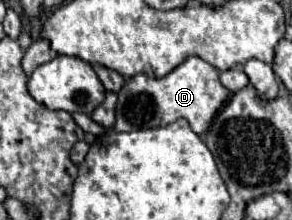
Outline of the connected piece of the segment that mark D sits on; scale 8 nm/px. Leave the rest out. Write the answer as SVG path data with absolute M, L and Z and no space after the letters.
M192 56L164 78L148 78L146 74L130 78L118 92L114 130L130 132L142 128L156 128L156 126L168 126L178 118L186 118L190 122L190 128L196 134L202 134L208 130L214 114L220 110L220 106L226 102L228 96L230 92L220 84L218 70L208 62L204 62L202 58Z

